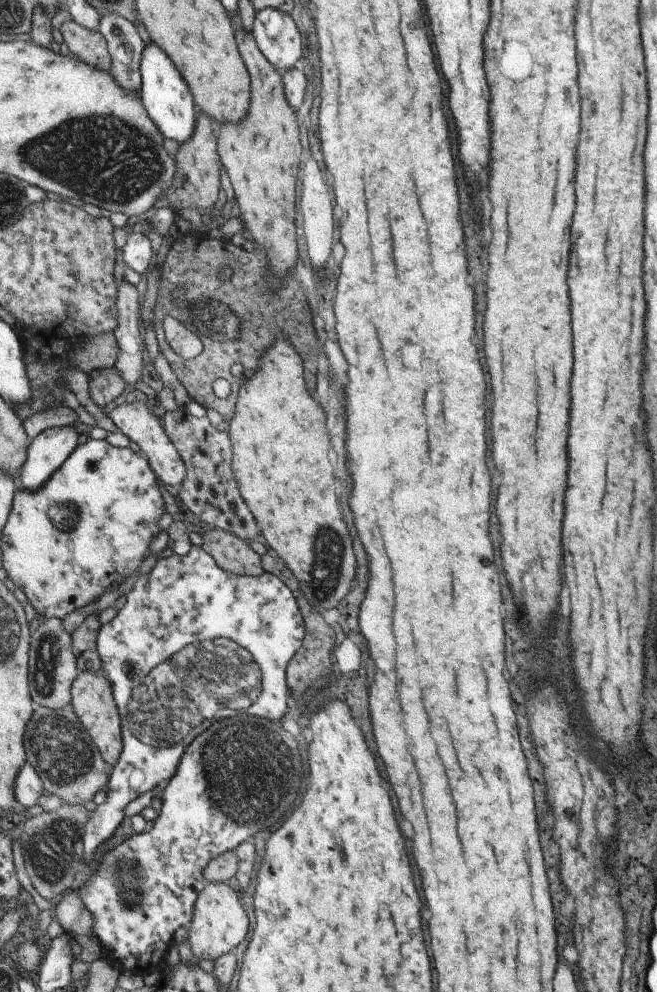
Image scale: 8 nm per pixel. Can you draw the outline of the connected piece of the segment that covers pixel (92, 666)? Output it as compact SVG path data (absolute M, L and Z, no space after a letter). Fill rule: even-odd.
M91 615L72 633L73 650L81 672L98 673L103 670L103 663L98 651L98 636L101 629L101 622L99 622L95 615Z

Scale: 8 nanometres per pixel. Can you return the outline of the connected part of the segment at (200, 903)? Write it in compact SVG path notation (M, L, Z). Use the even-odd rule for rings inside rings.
M207 883L198 898L192 924L188 928L189 945L194 956L199 960L216 961L245 938L249 930L247 914L241 908L235 892L227 888L225 883Z

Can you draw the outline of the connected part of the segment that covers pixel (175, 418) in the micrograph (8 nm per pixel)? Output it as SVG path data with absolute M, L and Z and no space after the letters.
M185 407L167 411L164 421L169 438L180 450L188 470L185 485L179 488L181 502L207 524L245 540L256 540L260 530L236 485L232 471L232 444L229 444L228 434L214 428L209 418L197 418Z

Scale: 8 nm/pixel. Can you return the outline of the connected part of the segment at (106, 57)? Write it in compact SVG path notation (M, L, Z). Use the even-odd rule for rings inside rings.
M73 20L59 28L71 54L93 66L102 69L112 68L112 54L108 49L108 39L100 30L91 30Z

